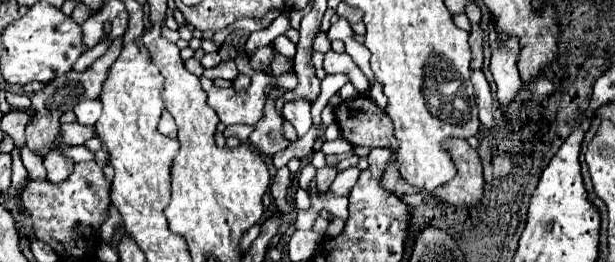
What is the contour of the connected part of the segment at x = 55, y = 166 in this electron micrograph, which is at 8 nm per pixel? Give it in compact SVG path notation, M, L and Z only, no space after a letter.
M57 149L45 155L43 165L47 169L47 179L51 183L61 183L63 179L67 179L67 175L71 175L71 169L73 169L73 161Z

